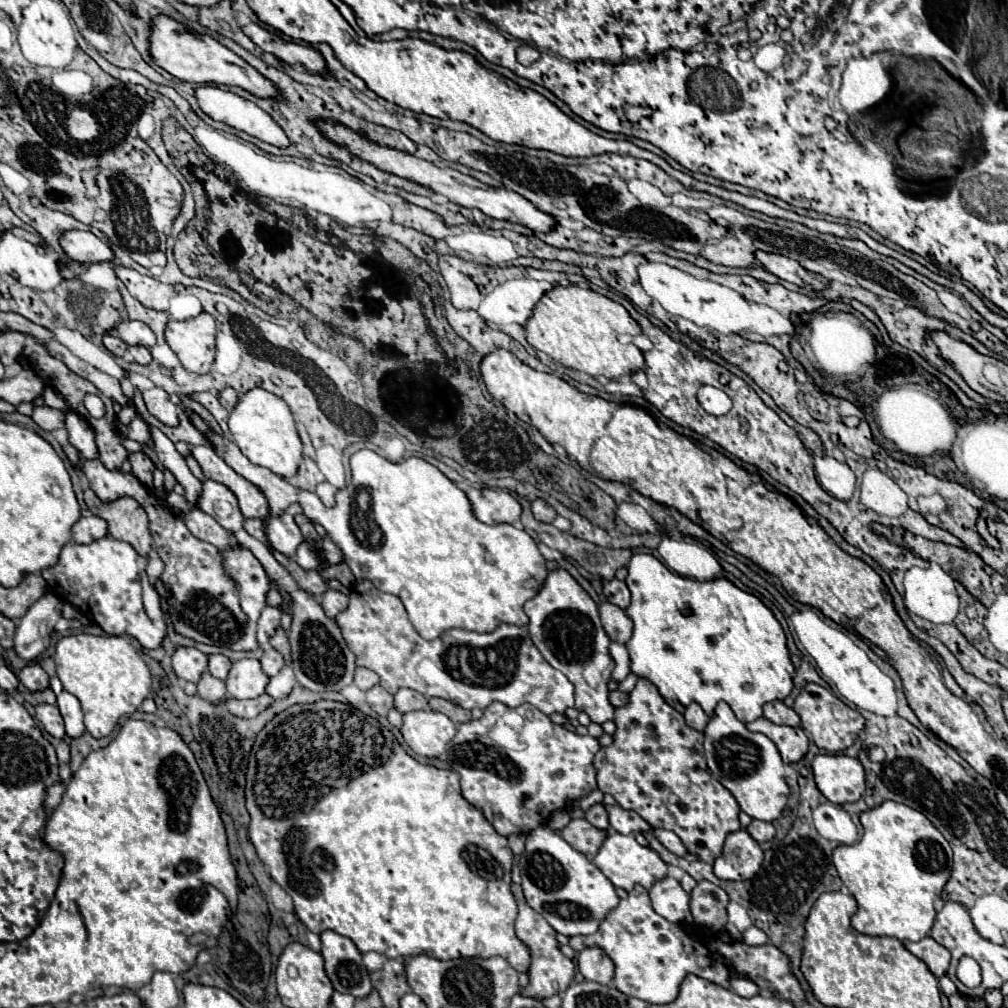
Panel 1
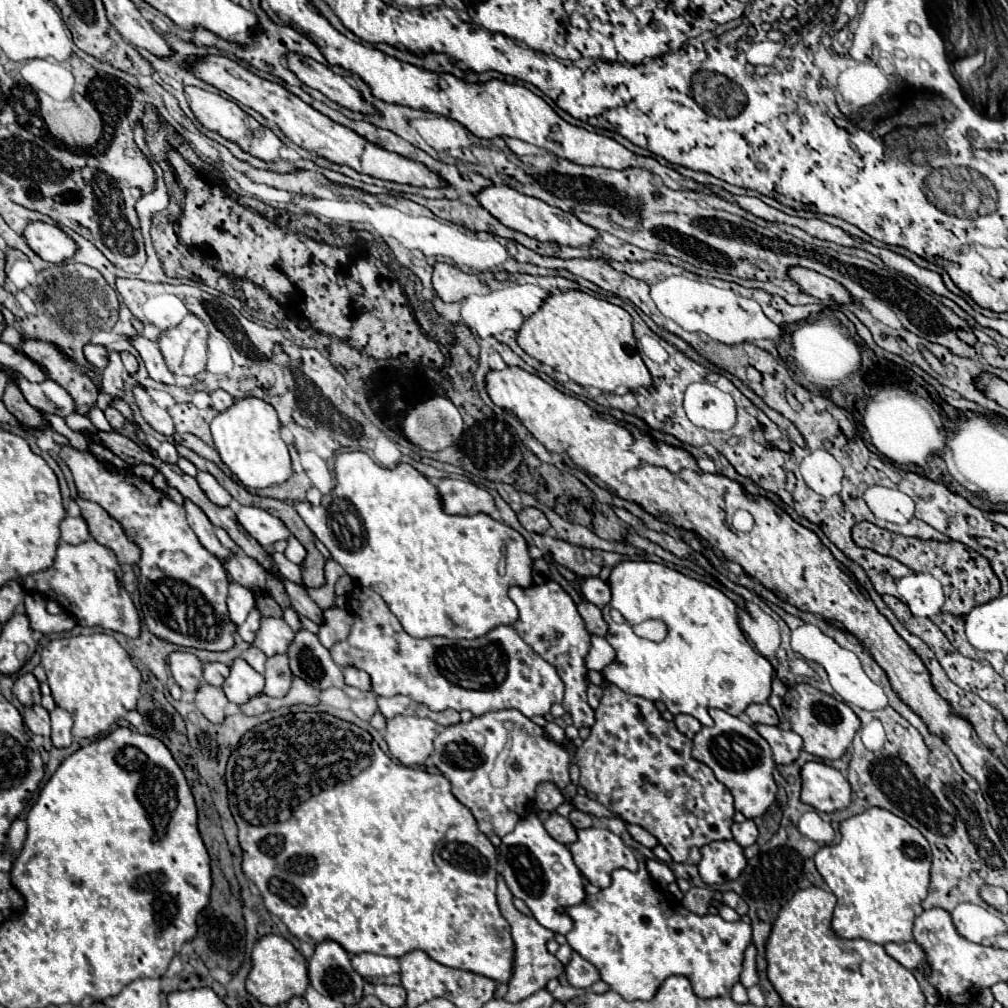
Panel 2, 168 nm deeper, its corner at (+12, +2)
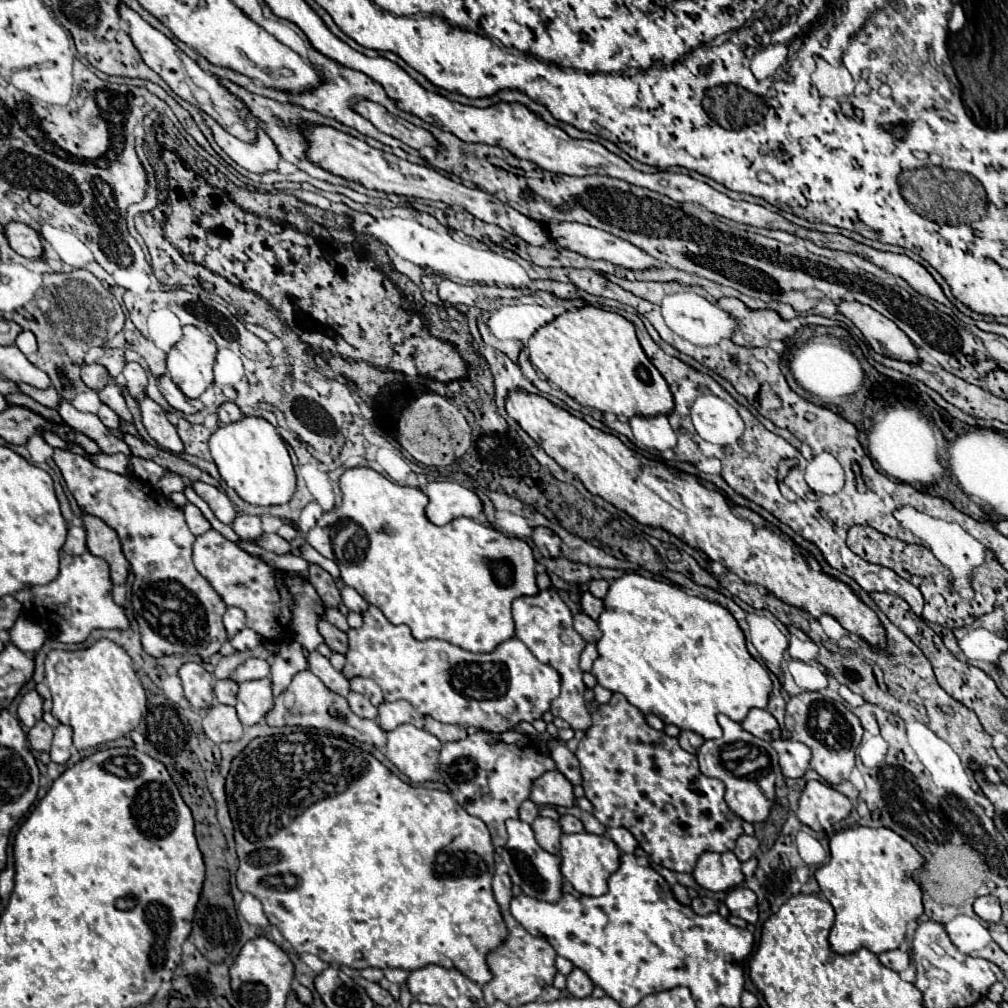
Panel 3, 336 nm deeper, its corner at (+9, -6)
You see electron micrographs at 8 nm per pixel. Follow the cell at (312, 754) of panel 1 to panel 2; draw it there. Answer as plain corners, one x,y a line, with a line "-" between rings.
289,713
285,717
277,717
257,725
239,741
239,745
229,757
225,781
229,789
229,807
239,827
239,845
243,849
241,869
245,877
259,889
261,897
265,899
263,903
267,911
281,919
299,941
311,945
335,941
349,955
377,953
389,957
403,957
415,949
421,949
441,965
471,971
497,983
507,983
511,979
513,939
509,923
503,919
495,897
497,853
491,841
477,829
471,809
467,809
455,799
455,795
451,793
451,783
443,775
431,775
427,771
391,761
367,731
329,713

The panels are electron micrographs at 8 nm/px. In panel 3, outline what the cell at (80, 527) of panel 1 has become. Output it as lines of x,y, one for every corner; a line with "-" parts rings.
69,525
68,537
66,537
66,543
64,543
64,553
68,555
82,555
86,553
86,531
83,526

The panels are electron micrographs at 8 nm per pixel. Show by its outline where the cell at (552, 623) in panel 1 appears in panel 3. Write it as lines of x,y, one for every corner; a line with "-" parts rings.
556,589
540,591
532,597
520,597
514,601
514,623
516,623
516,637
538,657
538,661
554,667
560,673
562,691
560,697
554,699
550,711
554,717
562,717
570,723
574,731
590,729
590,713
584,703
584,681
582,669
578,667
580,653
586,647
586,641
574,631
572,627
572,613
566,603
560,599

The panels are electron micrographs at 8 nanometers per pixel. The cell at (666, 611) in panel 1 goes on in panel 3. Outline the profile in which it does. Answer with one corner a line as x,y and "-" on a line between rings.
626,573
616,579
604,597
604,605
606,607
598,617
602,637
596,647
600,657
594,661
592,675
602,687
612,693
622,693
642,713
658,715
664,723
692,729
704,740
712,740
722,736
718,713
740,723
746,719
750,709
766,709
768,695
772,691
770,673
748,653
742,629
722,605
688,595
680,587
652,577
642,577
638,573

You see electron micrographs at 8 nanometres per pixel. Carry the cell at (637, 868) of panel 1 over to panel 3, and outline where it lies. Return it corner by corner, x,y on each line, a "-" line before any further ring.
574,833
562,837
560,857
562,857
562,875
566,877
566,881
572,883
572,887
582,895
600,897
606,893
608,877
620,867
622,851
610,837
592,835
592,833

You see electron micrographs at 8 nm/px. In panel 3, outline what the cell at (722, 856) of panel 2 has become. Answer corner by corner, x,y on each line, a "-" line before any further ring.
732,851
702,853
692,875
708,891
728,891
744,881
740,861

